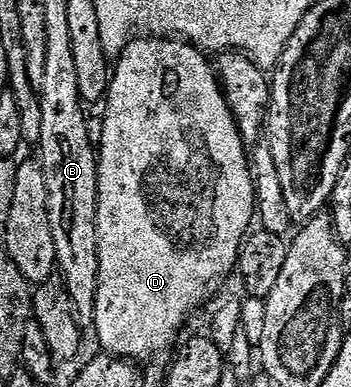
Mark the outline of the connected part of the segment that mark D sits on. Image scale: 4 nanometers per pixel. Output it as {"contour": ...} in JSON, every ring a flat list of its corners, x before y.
{"contour":[[142,36,134,38,125,45,125,51,121,53,121,57,116,59,115,69,112,71,109,80,109,93,105,95,103,109,105,109,105,119,101,122,101,142,99,138,99,161,97,163,97,239,99,240,99,292,95,300,95,312,93,313,92,329,97,330,97,342,101,345,100,349,104,353,112,354,115,358,123,358,134,364,142,364,141,362,153,362,156,358,161,358,165,353,168,355,174,349,175,343,178,341,177,333,181,330,181,325,189,318,189,313,200,304,204,298,209,298,213,294,213,289,224,280,230,273,234,273,237,265,237,257,241,254,242,245,250,233,251,227,255,222,255,211,257,209,257,201,255,200,255,188,253,187,253,171,251,169,251,158,247,153,247,144,241,139,239,128,235,124,235,116,231,112,231,108,227,104,225,94,221,90,221,80,217,77,217,71,212,61,208,62,206,55,202,53,198,47,192,42,178,40,173,36]]}

